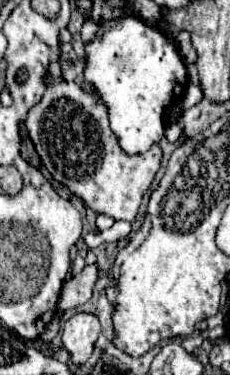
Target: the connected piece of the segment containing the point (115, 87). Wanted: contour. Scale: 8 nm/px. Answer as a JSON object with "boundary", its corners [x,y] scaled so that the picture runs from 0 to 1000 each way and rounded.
{"boundary":[[[535,43],[439,64],[422,101],[370,123],[370,160],[370,213],[396,219],[422,251],[448,261],[448,272],[465,272],[483,347],[509,357],[526,395],[552,411],[604,411],[622,400],[648,400],[665,379],[691,379],[717,352],[709,293],[813,235],[804,165],[778,149],[761,112],[735,96],[700,91],[683,69],[657,69],[587,43]]]}

